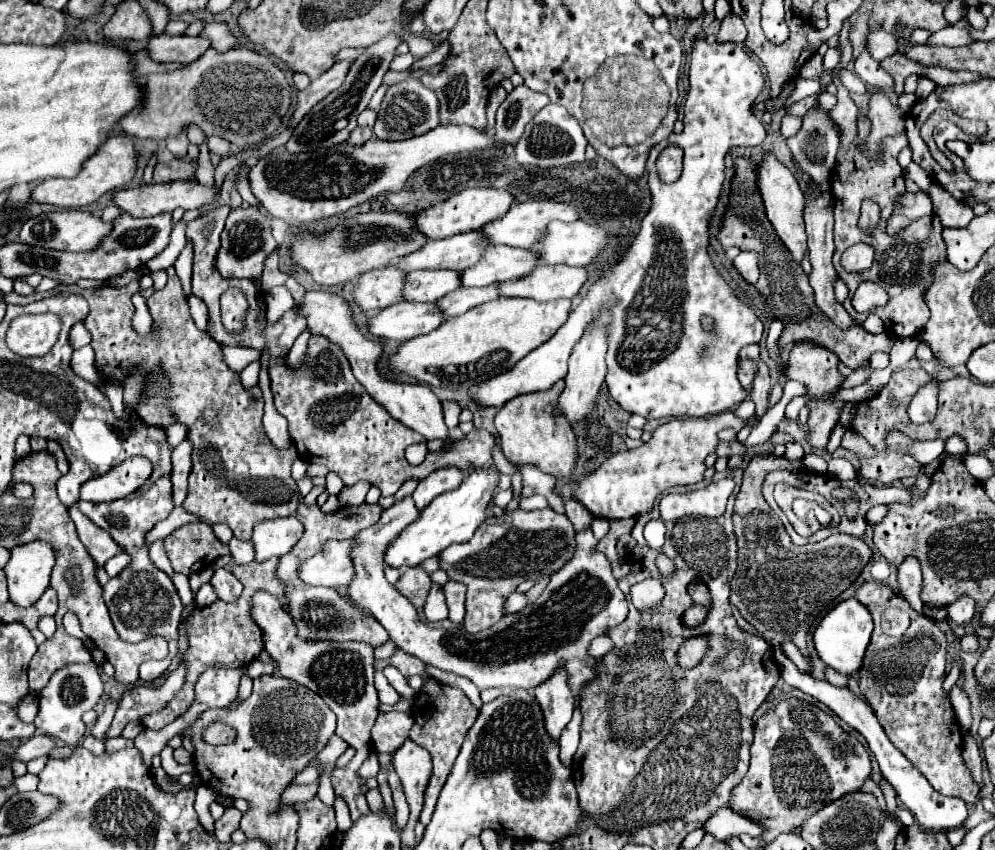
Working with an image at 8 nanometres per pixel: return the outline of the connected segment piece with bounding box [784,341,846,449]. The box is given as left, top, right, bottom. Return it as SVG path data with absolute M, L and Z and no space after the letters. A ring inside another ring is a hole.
M798 341L792 347L790 359L788 359L786 369L784 369L784 375L788 379L794 379L794 381L800 381L802 385L806 385L806 397L808 397L806 407L810 409L806 441L808 441L810 447L816 447L816 449L824 449L824 445L828 441L828 435L830 435L832 427L836 425L836 421L840 419L840 413L846 405L846 403L840 403L840 401L834 401L834 393L840 389L840 385L844 381L842 373L838 369L838 364L838 357L826 347L816 345L812 341ZM816 351L820 351L820 353L816 355Z

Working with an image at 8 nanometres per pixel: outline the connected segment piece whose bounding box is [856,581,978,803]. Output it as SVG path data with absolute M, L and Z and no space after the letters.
M870 581L856 589L856 599L868 607L874 617L874 631L872 641L866 649L866 661L858 673L860 691L870 703L880 721L882 729L886 731L888 739L898 747L904 757L918 767L918 771L930 781L930 785L940 795L960 797L966 803L974 803L978 799L978 787L974 785L970 771L962 761L962 733L956 725L954 709L948 699L944 699L942 681L944 681L944 667L946 667L946 637L930 621L926 615L918 615L892 587L886 583Z

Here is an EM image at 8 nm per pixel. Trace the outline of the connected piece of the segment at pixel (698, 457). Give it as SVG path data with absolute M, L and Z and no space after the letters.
M726 411L726 413L720 413L718 417L710 417L710 419L704 418L680 418L672 419L664 425L660 425L654 433L652 433L652 439L648 441L648 445L644 443L642 447L634 449L634 451L622 451L622 453L616 453L612 455L608 461L604 461L598 469L594 469L592 473L584 475L580 481L578 481L578 487L574 489L574 497L584 505L588 507L588 511L594 515L594 517L604 517L604 519L630 519L630 517L636 517L636 515L646 515L652 511L654 507L654 501L660 493L664 493L666 489L670 487L678 487L678 485L694 485L694 483L700 483L704 479L704 472L706 471L705 459L708 454L715 452L719 440L718 431L722 429L736 429L740 431L742 427L746 427L748 423L740 417L736 417L734 411Z

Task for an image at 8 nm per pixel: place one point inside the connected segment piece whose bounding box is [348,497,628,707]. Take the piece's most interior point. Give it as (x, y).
(582, 601)

